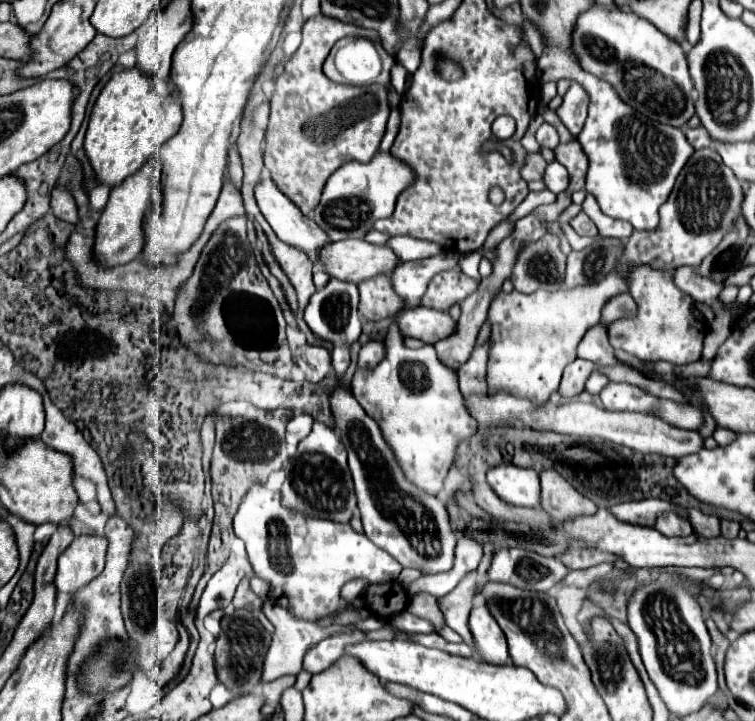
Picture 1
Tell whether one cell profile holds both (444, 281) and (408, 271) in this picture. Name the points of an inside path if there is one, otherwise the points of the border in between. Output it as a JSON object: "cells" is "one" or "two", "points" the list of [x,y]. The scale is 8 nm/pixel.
{"cells":"two","points":[[420,305],[429,282],[435,274],[458,268]]}

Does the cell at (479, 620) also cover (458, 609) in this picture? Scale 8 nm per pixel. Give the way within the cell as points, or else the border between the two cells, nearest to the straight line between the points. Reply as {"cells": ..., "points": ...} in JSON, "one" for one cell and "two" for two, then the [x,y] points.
{"cells":"two","points":[[475,603],[475,605],[472,607],[472,610],[470,611],[470,616],[468,619],[469,630],[471,631],[473,638],[475,639],[475,653]]}

